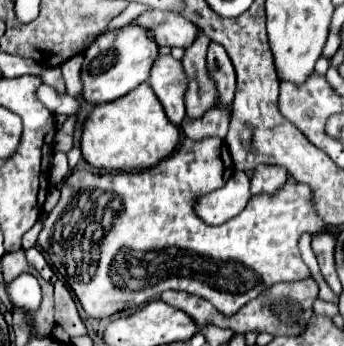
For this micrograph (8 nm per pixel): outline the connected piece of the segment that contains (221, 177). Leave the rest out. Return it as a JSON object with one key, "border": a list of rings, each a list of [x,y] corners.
{"border":[[[184,138],[168,158],[148,170],[134,174],[110,172],[106,176],[78,170],[62,182],[60,202],[48,214],[38,236],[38,246],[44,250],[60,278],[74,290],[86,316],[108,318],[124,308],[156,300],[166,290],[196,294],[212,302],[222,314],[232,316],[268,286],[308,278],[308,266],[298,252],[298,236],[304,232],[322,232],[326,230],[326,224],[316,214],[312,192],[306,184],[290,180],[276,190],[276,194],[256,194],[238,216],[220,226],[208,226],[194,214],[192,202],[200,194],[208,194],[227,182],[233,173],[232,164],[222,138]]]}

